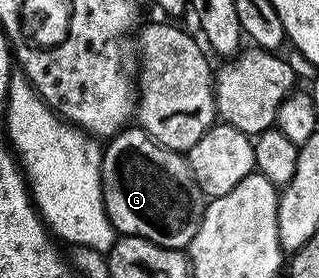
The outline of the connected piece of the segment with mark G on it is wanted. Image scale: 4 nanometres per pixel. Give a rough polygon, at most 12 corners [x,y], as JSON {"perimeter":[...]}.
{"perimeter":[[123,128],[102,152],[119,235],[186,250],[208,201],[177,150]]}

